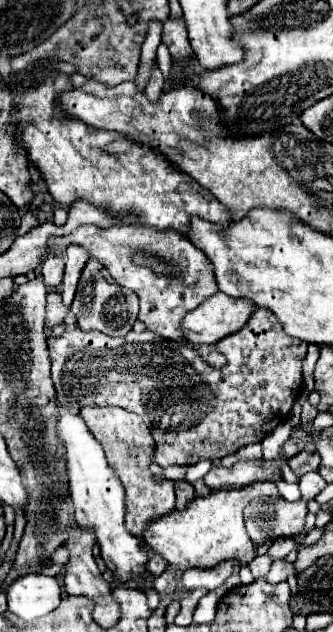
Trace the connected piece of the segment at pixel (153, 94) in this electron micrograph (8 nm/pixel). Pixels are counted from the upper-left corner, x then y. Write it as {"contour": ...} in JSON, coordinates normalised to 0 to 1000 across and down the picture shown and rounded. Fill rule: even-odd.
{"contour":[[[465,95],[465,104],[453,112],[453,120],[435,141],[435,149],[444,153],[447,160],[471,161],[489,138],[492,138],[489,117],[483,111],[477,111],[474,100]]]}

